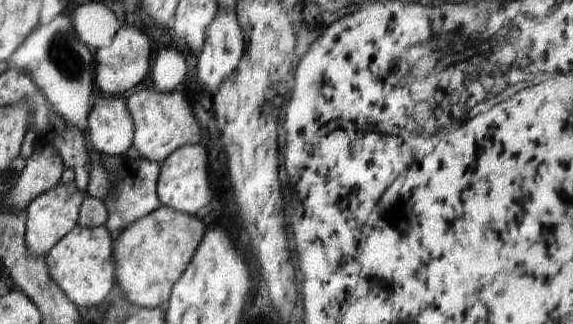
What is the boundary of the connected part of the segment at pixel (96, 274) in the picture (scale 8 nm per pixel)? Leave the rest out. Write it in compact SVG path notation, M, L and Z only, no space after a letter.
M76 226L63 237L45 256L45 263L52 281L75 304L99 305L111 297L115 286L113 244L106 226L85 228Z

